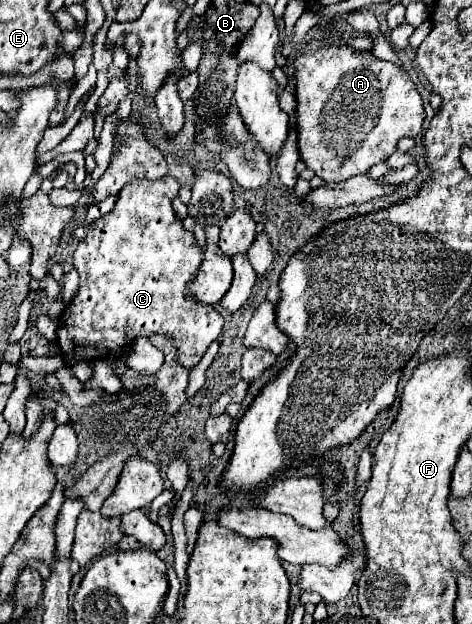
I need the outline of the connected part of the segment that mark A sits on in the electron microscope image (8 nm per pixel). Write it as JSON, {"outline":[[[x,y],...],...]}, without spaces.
{"outline":[[[339,30],[321,32],[315,40],[327,44],[295,58],[299,152],[317,176],[325,182],[337,182],[383,162],[395,152],[399,138],[417,138],[425,112],[415,84],[401,66],[383,62],[373,52],[337,46]]]}

